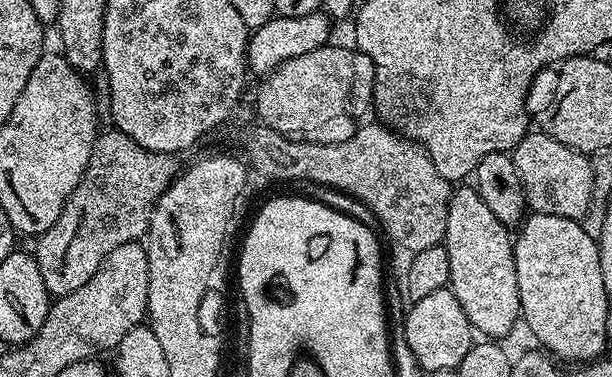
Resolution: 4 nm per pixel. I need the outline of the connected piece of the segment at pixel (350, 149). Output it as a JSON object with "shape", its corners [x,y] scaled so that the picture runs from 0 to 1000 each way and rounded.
{"shape":[[[621,326],[608,329],[592,329],[574,369],[546,385],[477,374],[443,340],[420,332],[400,358],[400,416],[415,462],[428,459],[464,485],[502,475],[592,533],[614,592],[629,605],[631,623],[652,658],[663,660],[663,674],[722,647],[742,493],[711,454],[688,385]]]}

